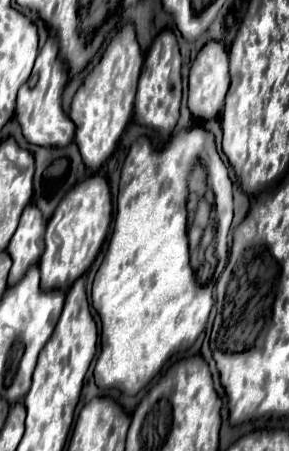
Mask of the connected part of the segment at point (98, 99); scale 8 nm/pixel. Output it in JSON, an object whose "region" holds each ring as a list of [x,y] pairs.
{"region":[[[127,23],[103,49],[99,63],[87,73],[87,77],[83,79],[81,87],[73,97],[69,117],[77,127],[75,143],[79,145],[83,163],[91,171],[97,171],[111,157],[123,129],[131,121],[141,65],[143,65],[143,53],[135,37],[135,27],[133,23]]]}

